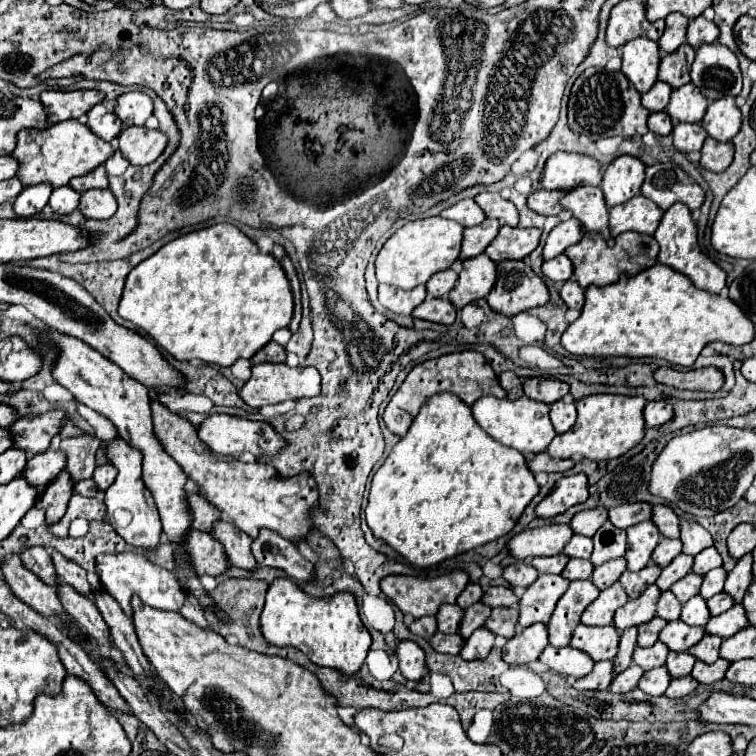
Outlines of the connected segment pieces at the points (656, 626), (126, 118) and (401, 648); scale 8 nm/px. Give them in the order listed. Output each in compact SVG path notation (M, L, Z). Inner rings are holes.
M653 617L649 623L645 625L639 625L637 631L639 631L639 637L637 637L637 647L651 647L657 639L659 639L659 631L667 625L667 621L659 619L659 617Z
M143 91L123 93L115 105L115 115L119 115L119 119L123 119L125 125L145 125L151 113L153 113L153 101Z
M401 641L397 645L399 669L405 679L419 683L425 677L425 651L413 641Z

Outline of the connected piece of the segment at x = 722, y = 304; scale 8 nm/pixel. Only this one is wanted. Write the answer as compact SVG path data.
M653 265L635 277L621 277L617 283L607 287L591 285L585 291L585 305L581 317L567 327L561 337L561 345L577 357L653 357L665 359L671 365L691 367L707 343L721 341L729 345L745 345L755 339L755 325L743 315L737 303L729 297L707 293L697 289L683 273L667 267Z

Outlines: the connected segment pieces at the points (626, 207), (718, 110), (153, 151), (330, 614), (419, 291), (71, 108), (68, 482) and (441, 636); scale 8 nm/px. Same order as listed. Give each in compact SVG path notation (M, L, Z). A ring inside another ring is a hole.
M637 195L623 205L617 205L611 213L611 235L617 237L623 231L637 231L645 235L653 235L661 217L663 209L659 209L651 199Z
M735 97L715 99L709 105L701 125L705 127L709 137L723 143L731 141L739 133L739 127L741 127L741 111L735 105Z
M127 127L119 135L119 151L133 165L153 163L167 147L167 135L147 127Z
M275 579L271 583L261 613L261 633L269 645L295 647L303 651L311 663L337 669L343 675L355 675L371 647L371 635L359 619L357 603L351 593L337 593L329 599L315 599L305 595L289 579Z
M379 285L379 303L395 313L401 313L401 315L411 315L411 311L421 305L427 297L427 291L425 291L425 285L419 285L415 289L397 289L397 287L391 287L391 285Z
M43 91L41 103L49 113L49 125L87 115L105 99L103 91Z
M63 471L63 473L57 475L55 481L51 481L45 487L43 495L37 499L35 505L47 511L47 523L49 525L51 523L57 523L65 515L67 503L69 503L71 495L73 495L73 485L75 483L73 483L71 475L67 471Z
M435 633L431 639L429 639L431 647L439 653L445 653L445 655L457 655L463 647L463 637L459 633L455 635L445 635L445 633Z

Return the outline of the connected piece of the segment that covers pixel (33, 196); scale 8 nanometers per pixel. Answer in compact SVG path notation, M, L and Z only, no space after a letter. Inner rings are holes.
M43 183L43 185L31 185L31 187L25 187L19 197L15 199L15 213L19 217L33 217L37 213L41 213L41 209L47 205L49 201L49 195L51 195L53 187Z

